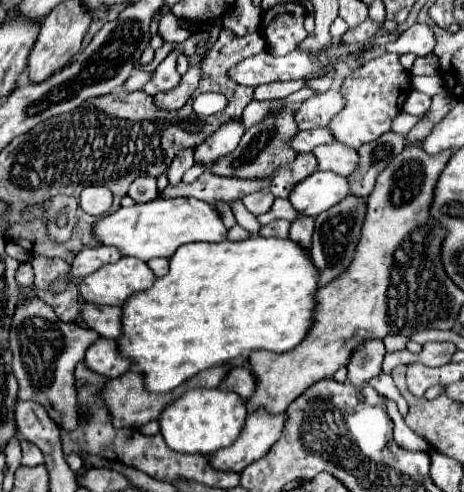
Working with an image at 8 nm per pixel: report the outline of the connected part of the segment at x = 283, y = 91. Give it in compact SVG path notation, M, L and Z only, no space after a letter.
M290 80L290 82L270 82L262 84L254 90L254 100L280 100L288 94L300 90L306 86L308 80Z

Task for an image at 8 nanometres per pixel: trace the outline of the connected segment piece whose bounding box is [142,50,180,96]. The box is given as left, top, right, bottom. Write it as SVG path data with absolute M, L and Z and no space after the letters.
M176 50L164 58L164 64L160 64L156 68L154 78L150 82L146 82L142 88L146 94L154 96L160 92L168 92L170 88L174 88L180 82L180 74L176 72L176 58L178 58Z

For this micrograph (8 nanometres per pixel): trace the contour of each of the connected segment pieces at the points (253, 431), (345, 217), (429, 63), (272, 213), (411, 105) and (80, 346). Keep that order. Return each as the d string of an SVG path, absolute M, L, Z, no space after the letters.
M264 410L248 414L238 440L232 446L226 446L210 454L210 466L224 472L242 472L248 464L262 458L270 446L280 438L286 416L272 416Z
M348 194L344 200L334 204L330 210L316 216L314 238L312 238L312 260L320 272L318 288L322 288L328 282L332 282L334 278L338 278L338 274L342 276L346 272L346 268L350 266L358 240L360 240L364 218L366 218L366 200L360 196L354 196L354 194Z
M434 54L416 58L410 74L438 74L438 58L434 58Z
M276 198L274 204L272 204L272 208L270 208L266 214L258 216L258 222L260 222L262 226L266 226L266 224L270 224L272 220L278 220L278 218L284 218L284 220L292 222L292 220L298 218L298 212L290 206L290 202Z
M412 92L406 98L406 104L404 104L404 110L414 114L414 116L422 116L428 108L430 108L430 96L428 94L420 94L420 92Z
M42 300L20 306L12 318L8 338L12 352L12 372L18 378L16 398L42 404L60 428L74 430L74 426L78 426L74 368L84 358L88 346L92 346L98 338L100 336L90 328L82 328L74 322L62 322Z

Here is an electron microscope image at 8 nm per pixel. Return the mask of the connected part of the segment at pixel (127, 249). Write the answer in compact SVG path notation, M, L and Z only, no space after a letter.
M156 198L152 202L120 208L110 216L100 218L92 224L92 236L102 246L114 246L124 256L148 262L158 256L170 258L182 244L222 242L226 240L226 228L214 208L206 206L206 202L198 202L194 198Z

